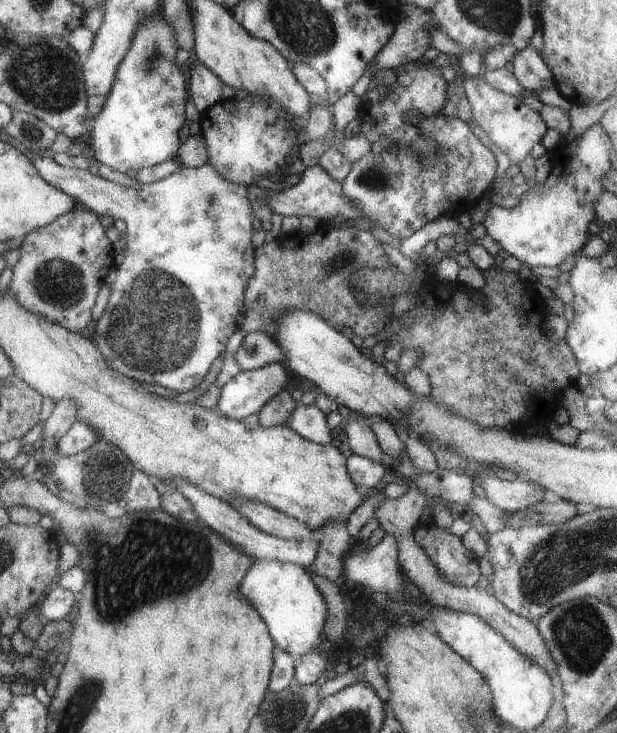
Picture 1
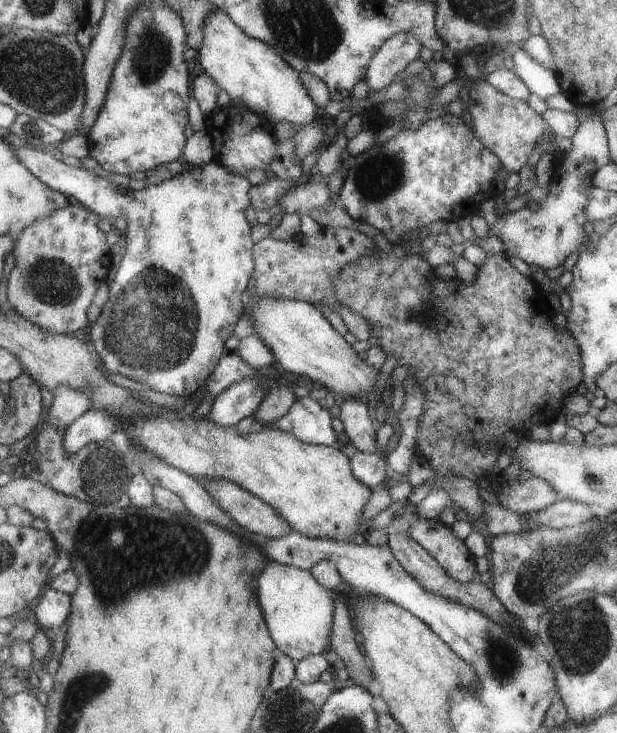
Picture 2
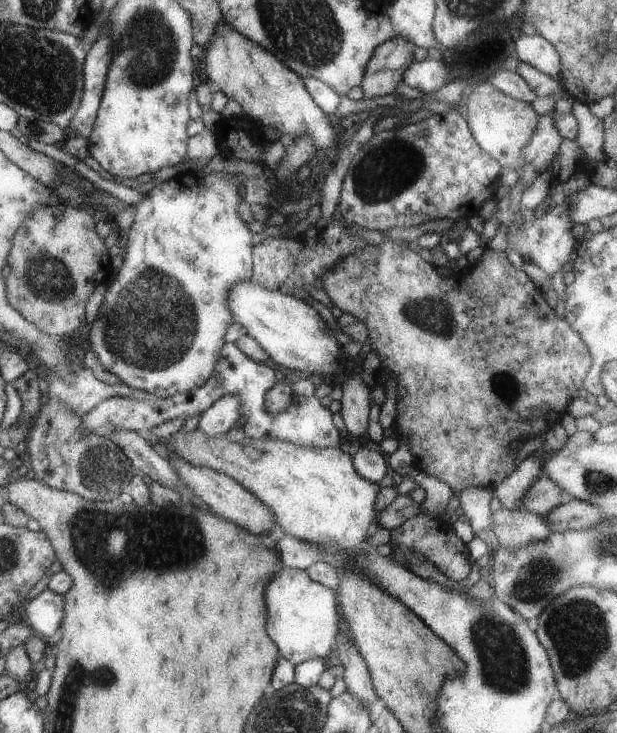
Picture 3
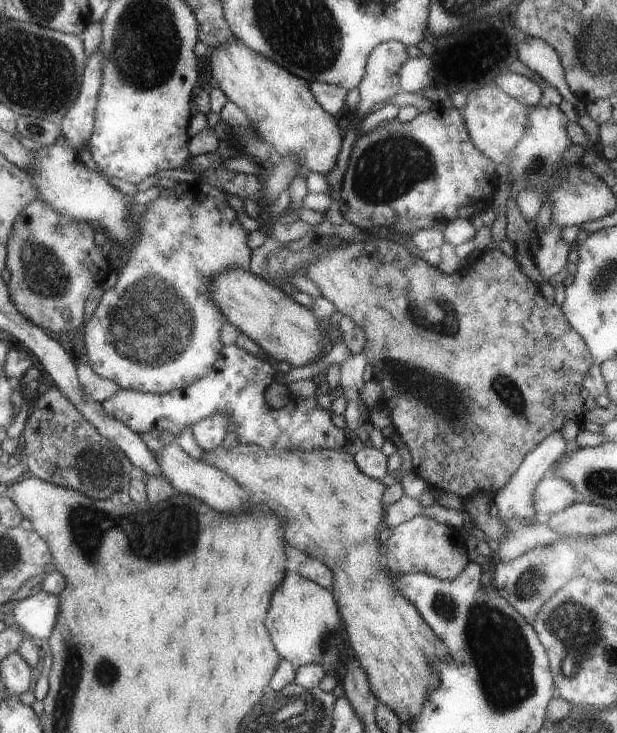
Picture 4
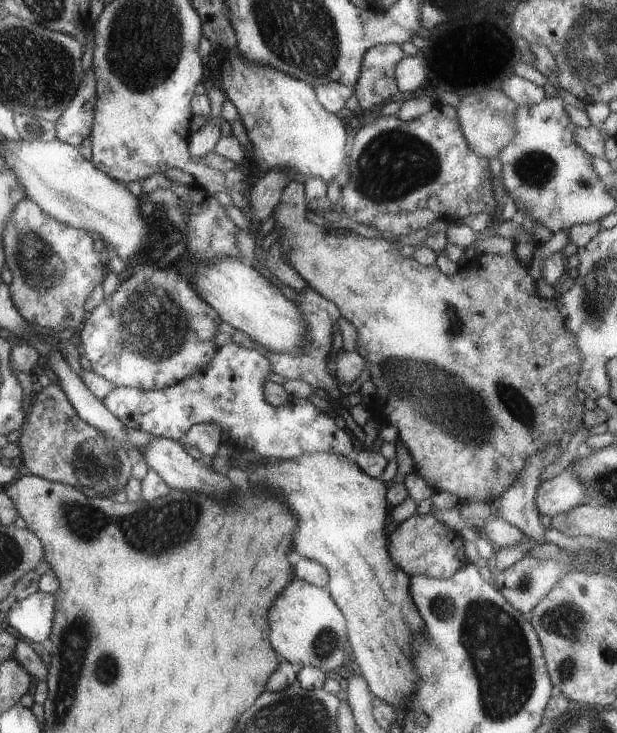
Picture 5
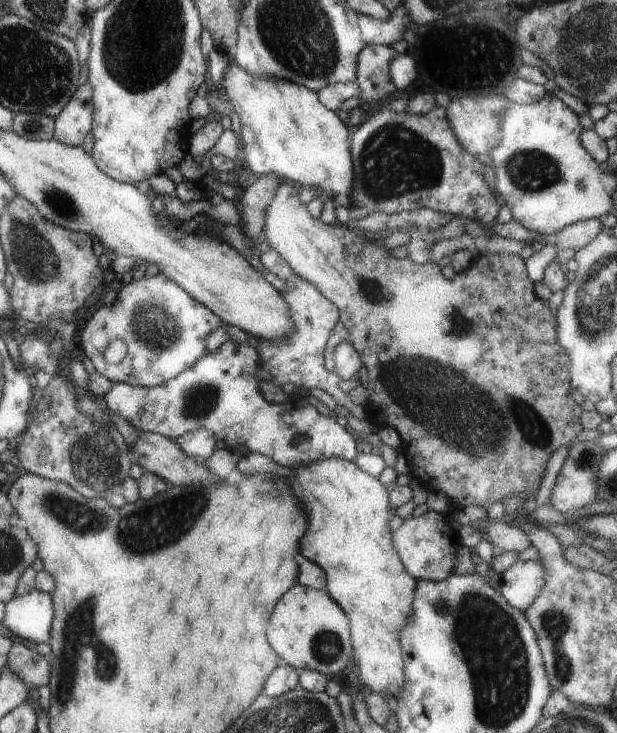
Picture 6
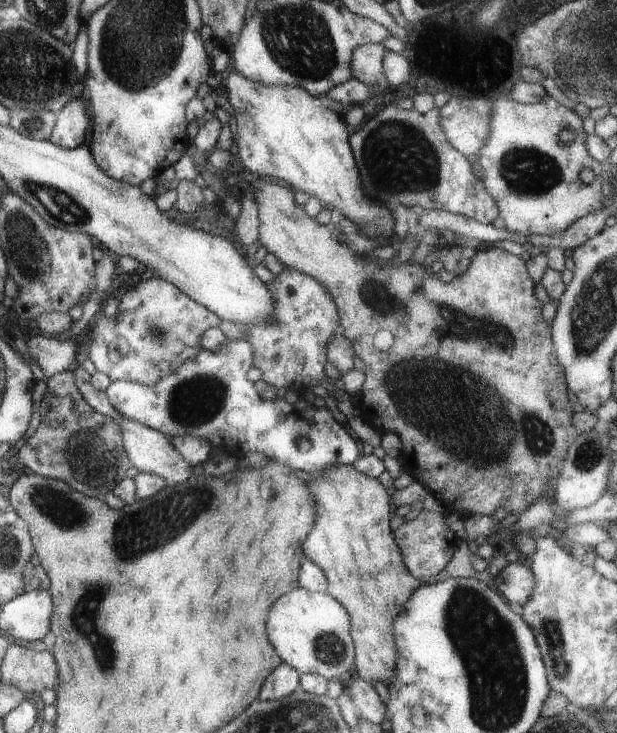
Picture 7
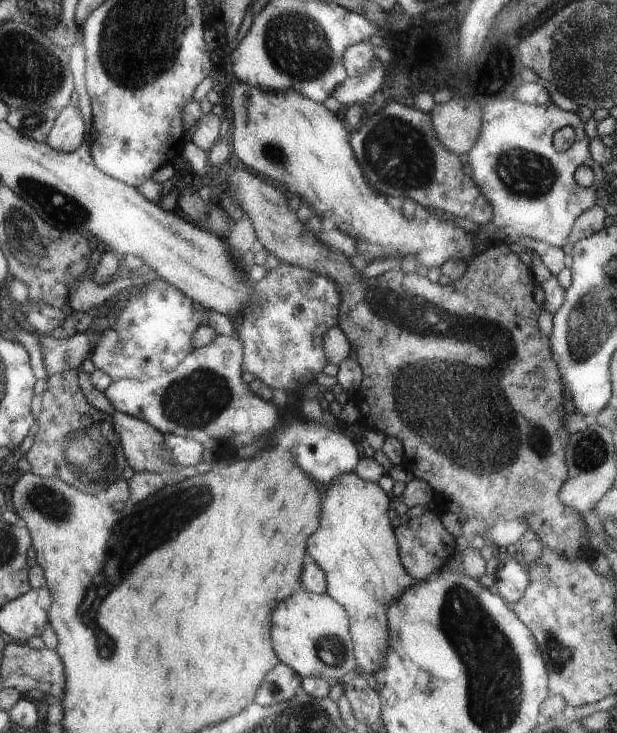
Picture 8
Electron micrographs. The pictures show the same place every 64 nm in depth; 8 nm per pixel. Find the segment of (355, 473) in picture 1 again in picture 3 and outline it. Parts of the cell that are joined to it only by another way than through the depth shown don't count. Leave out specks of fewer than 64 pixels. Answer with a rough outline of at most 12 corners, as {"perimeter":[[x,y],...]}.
{"perimeter":[[372,445],[351,455],[355,473],[379,484],[390,473],[386,456]]}

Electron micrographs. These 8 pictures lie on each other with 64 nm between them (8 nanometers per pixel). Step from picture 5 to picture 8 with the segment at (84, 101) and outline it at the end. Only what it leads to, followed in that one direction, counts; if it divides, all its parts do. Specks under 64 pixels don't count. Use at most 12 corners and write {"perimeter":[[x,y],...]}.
{"perimeter":[[68,104],[59,109],[43,143],[67,154],[87,139],[83,118]]}

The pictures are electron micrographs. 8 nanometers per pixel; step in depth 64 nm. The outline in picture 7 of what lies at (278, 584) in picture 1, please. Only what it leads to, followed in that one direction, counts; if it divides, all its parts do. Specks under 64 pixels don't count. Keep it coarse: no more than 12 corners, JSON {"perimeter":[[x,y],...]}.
{"perimeter":[[295,588],[267,612],[267,638],[300,675],[352,674],[349,618]]}

